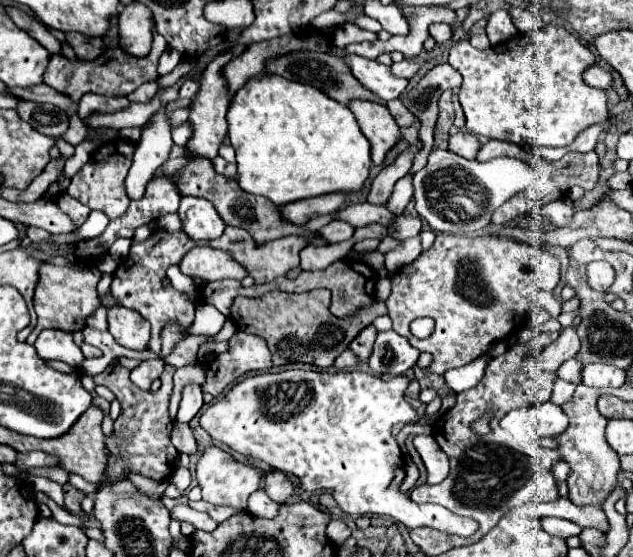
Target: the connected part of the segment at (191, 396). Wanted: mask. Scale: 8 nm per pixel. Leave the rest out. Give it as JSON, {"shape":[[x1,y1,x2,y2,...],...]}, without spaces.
{"shape":[[187,385,183,389,183,399,179,405,179,413,177,413,177,421,181,423,189,423,197,411,203,407,203,393,199,385]]}

